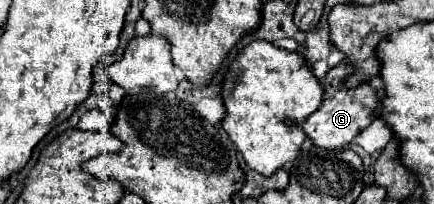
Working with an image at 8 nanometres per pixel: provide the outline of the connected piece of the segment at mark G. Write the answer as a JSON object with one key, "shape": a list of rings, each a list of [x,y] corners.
{"shape":[[[341,63],[341,65],[333,67],[325,75],[325,81],[321,81],[323,91],[325,91],[323,93],[323,103],[319,105],[319,109],[315,113],[311,113],[311,117],[307,117],[305,121],[299,123],[301,129],[305,131],[305,135],[317,147],[323,147],[323,149],[341,149],[341,147],[349,145],[377,117],[377,109],[381,107],[377,91],[369,83],[359,85],[355,89],[349,89],[345,85],[345,79],[351,73],[353,73],[353,67],[349,63]]]}

